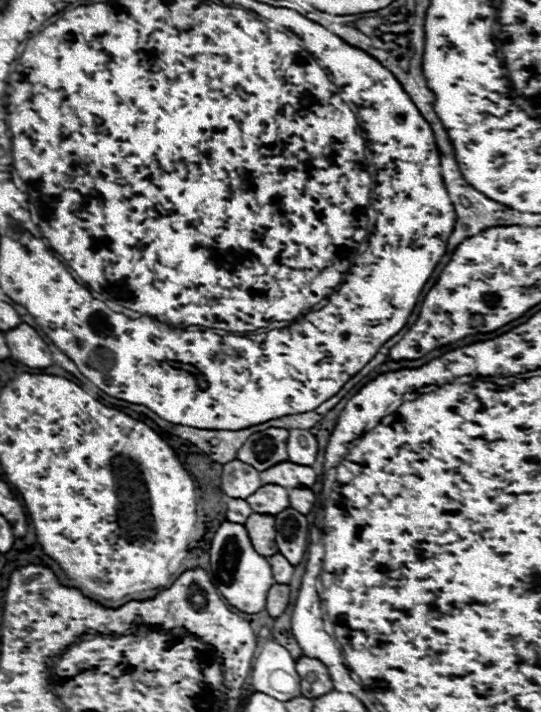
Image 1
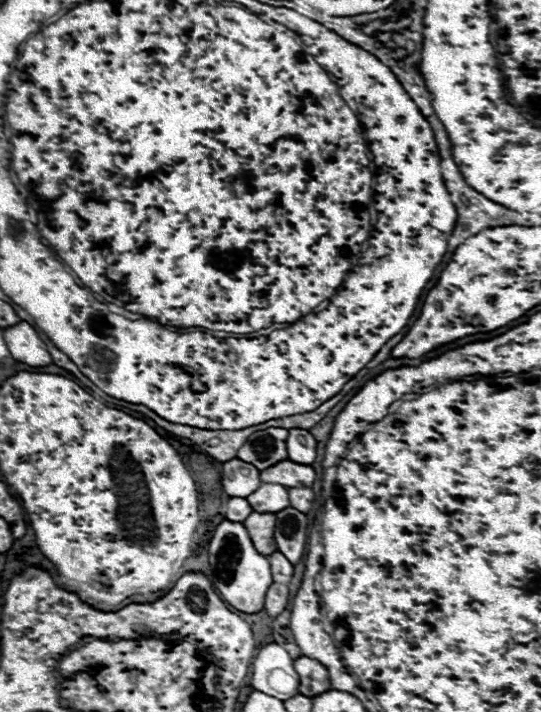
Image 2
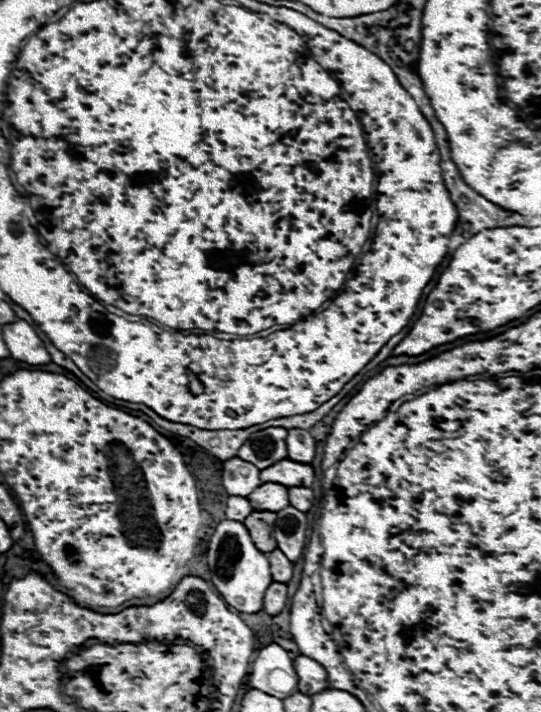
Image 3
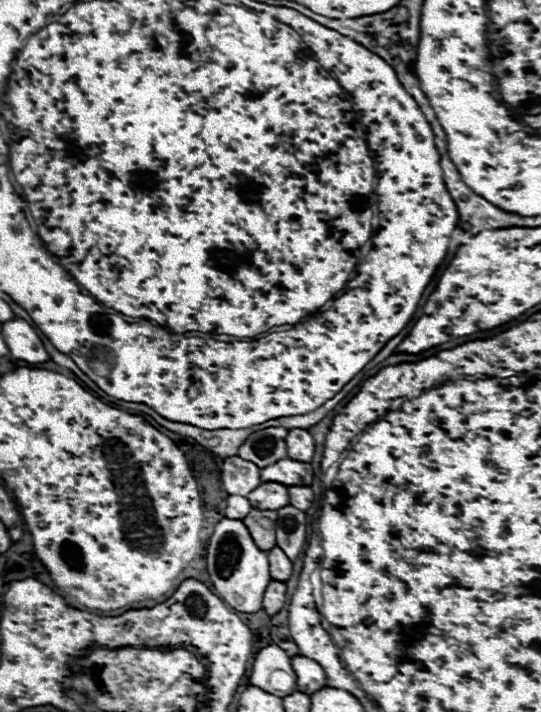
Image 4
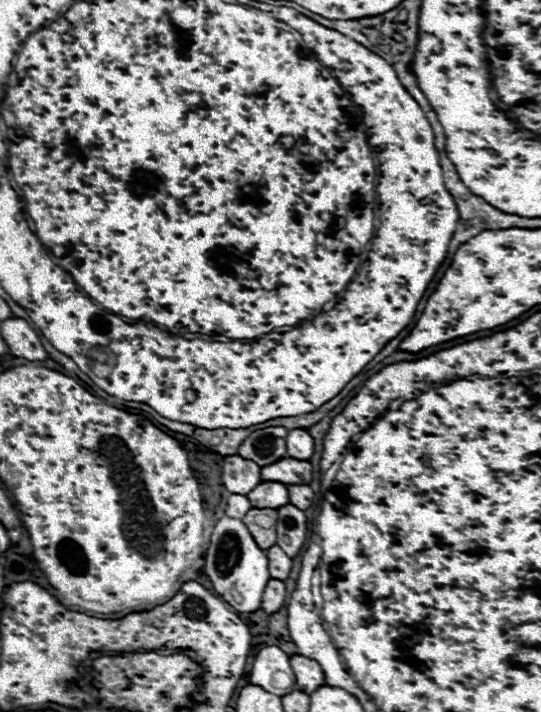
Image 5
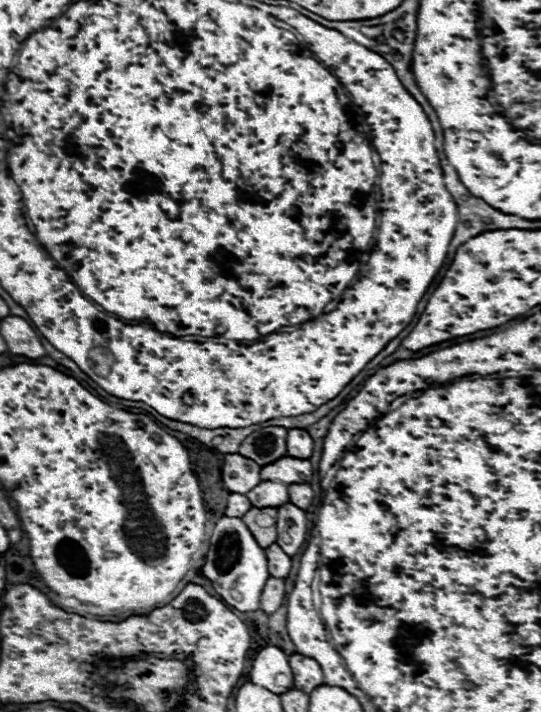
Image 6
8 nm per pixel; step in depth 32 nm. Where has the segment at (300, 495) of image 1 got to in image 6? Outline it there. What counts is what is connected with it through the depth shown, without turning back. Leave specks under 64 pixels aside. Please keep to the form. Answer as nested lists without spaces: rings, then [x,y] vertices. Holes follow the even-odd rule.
[[[292,484],[288,486],[288,494],[290,494],[290,502],[294,502],[294,506],[302,506],[302,510],[306,510],[314,498],[310,484]]]

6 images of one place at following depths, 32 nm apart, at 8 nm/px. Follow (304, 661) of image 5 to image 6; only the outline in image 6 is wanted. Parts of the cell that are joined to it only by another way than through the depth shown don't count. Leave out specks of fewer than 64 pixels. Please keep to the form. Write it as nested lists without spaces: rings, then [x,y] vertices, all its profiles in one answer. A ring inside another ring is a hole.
[[[292,654],[290,656],[290,668],[292,668],[292,674],[294,674],[294,688],[298,688],[306,694],[310,694],[316,686],[324,684],[322,668],[312,658]]]

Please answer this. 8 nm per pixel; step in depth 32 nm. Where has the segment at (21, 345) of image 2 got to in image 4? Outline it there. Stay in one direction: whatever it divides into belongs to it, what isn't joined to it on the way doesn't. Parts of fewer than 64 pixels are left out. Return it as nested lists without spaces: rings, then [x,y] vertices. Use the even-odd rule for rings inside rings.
[[[16,318],[16,320],[4,322],[2,336],[6,338],[6,346],[14,358],[30,364],[42,364],[50,360],[40,336],[26,320]]]

